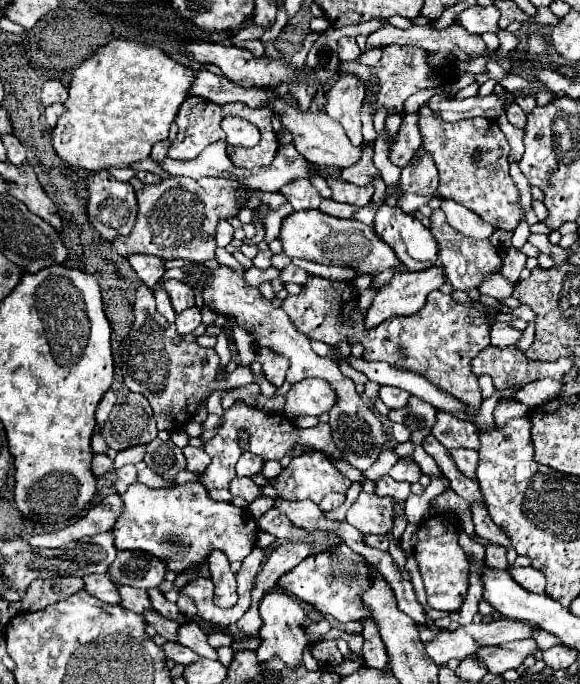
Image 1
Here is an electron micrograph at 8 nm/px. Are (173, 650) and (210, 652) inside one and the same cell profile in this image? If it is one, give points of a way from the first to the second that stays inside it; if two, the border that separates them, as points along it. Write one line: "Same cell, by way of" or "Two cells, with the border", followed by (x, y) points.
Two cells, with the border (179, 642), (182, 645), (185, 645), (186, 647), (192, 649), (192, 651), (194, 653), (197, 653), (201, 658)

